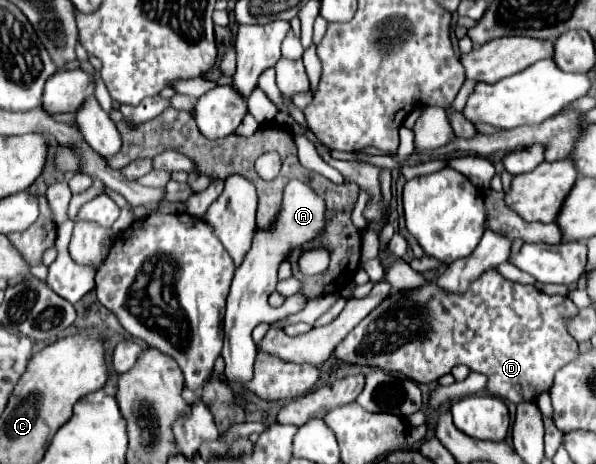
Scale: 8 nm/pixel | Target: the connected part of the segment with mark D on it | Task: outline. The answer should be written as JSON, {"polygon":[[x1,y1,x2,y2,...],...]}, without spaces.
{"polygon":[[486,270,484,274,480,274,480,278,476,278,468,290,464,294,452,294,452,292,446,292,446,290,440,290,430,278,426,280,426,286,420,286,418,290,392,290,388,298,384,298,334,350,336,358,344,360,344,362,350,362,350,364,364,364,364,366,378,366,382,370,398,370,398,372,404,372,406,376,412,376,412,380,416,380,418,384,432,384,436,382,440,376,448,374,454,366,458,364,466,364,470,370,474,372,480,372,484,376,488,376,488,392,498,396,498,398,508,398,510,402,522,402,522,400,536,400,542,392,550,390,552,386,552,380,554,380,554,374,566,366,568,362,572,362,576,356,578,356,578,342,568,334,566,326,564,326,564,318,568,318,568,304,574,304,568,296,560,296,560,294,554,294,554,296,548,296,548,294,542,294,538,292,534,286,522,286,522,284,514,284,506,278,502,278,496,270]]}

